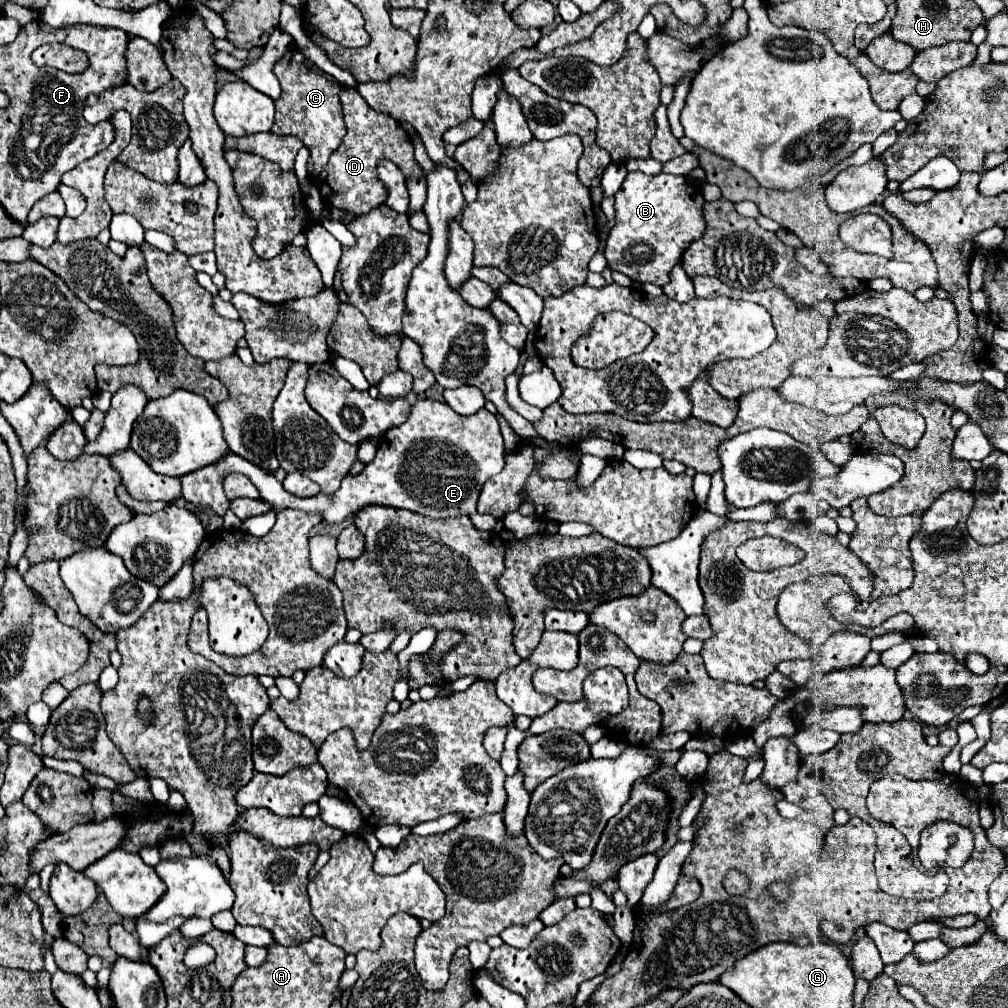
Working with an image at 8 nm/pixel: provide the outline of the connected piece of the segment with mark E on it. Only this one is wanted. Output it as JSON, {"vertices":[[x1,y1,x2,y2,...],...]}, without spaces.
{"vertices":[[422,399,414,403,414,409,406,423,384,433,378,445,378,453,362,473,348,473,342,479,342,485,336,493,326,495,318,493,314,497,296,497,288,493,274,473,244,461,242,457,228,451,220,461,210,463,196,473,180,477,182,495,186,501,196,505,208,505,216,514,225,515,230,500,223,490,224,477,232,471,242,473,256,483,260,497,272,507,280,509,300,509,306,513,320,513,322,523,332,527,346,521,350,515,356,515,364,507,384,505,394,509,408,509,430,519,448,519,460,515,474,515,476,501,482,485,504,469,504,441,500,435,500,425,488,409,480,409,476,415,464,417,458,415,446,401]]}

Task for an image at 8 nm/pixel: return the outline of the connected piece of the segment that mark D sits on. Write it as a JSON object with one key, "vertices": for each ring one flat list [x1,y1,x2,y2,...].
{"vertices":[[344,87,340,91,340,101,344,109,344,123,346,123,346,137,342,145,330,155,330,161,318,175,318,183,326,183,330,187,328,201,340,209,352,213,368,213,370,209,382,205,386,201,386,187,376,177,376,163,380,159,392,159,406,177,422,175,424,171,414,159,412,141,406,131,398,125,394,117,386,113,374,111,366,99,352,87]]}

